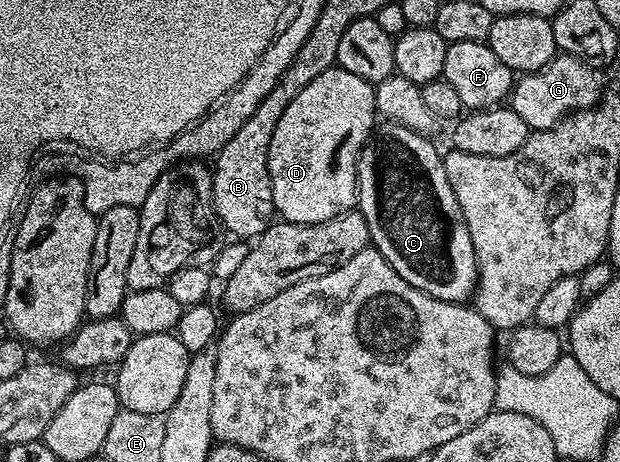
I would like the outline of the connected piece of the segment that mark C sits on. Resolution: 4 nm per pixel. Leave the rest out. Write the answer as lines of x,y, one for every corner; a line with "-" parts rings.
381,122
372,132
372,138
362,149
356,166
358,210
370,225
371,246
385,258
402,280
422,294
442,302
463,304
473,298
477,282
474,244
466,225
466,217
450,189
446,177
444,155
427,135
419,135
401,123

